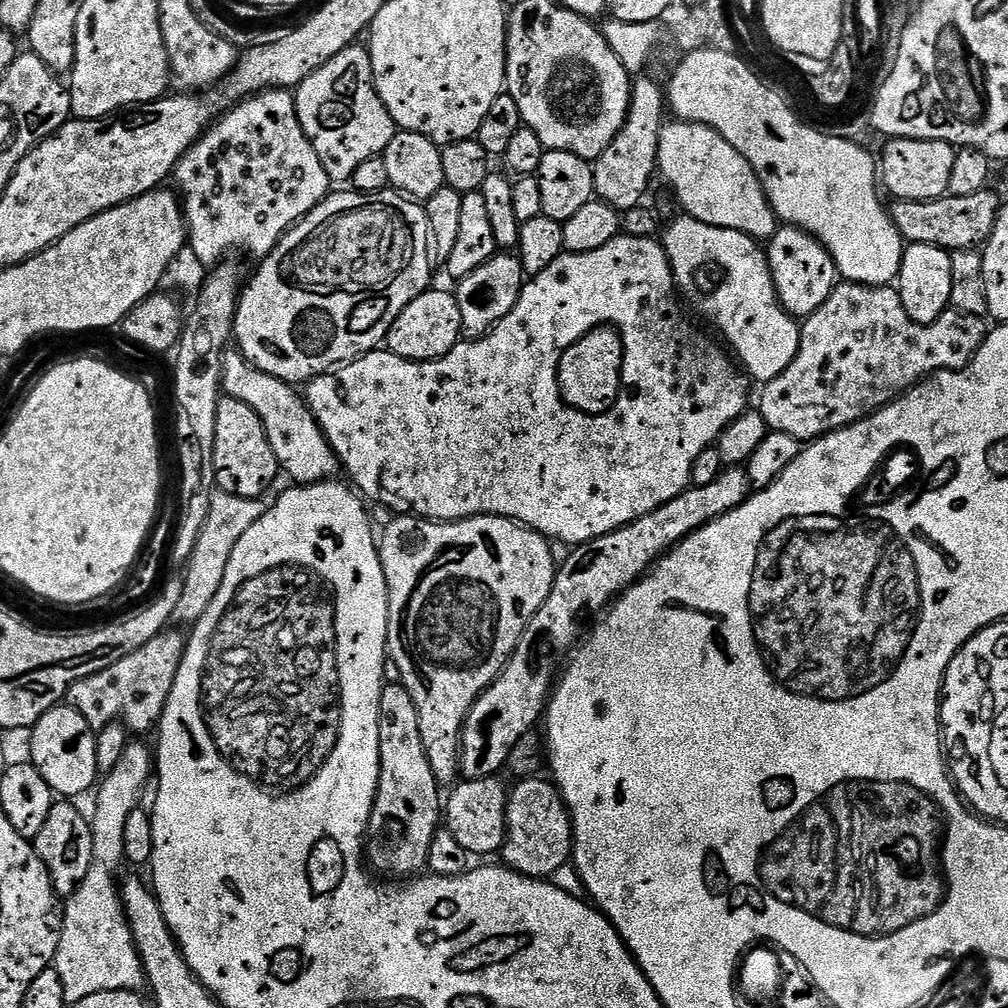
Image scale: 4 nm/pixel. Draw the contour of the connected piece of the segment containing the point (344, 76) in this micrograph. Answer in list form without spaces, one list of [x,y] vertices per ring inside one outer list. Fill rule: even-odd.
[[[351,47],[334,54],[294,92],[298,122],[314,146],[329,181],[351,181],[354,170],[371,156],[383,156],[390,138],[398,131],[372,81],[372,54],[367,48]]]

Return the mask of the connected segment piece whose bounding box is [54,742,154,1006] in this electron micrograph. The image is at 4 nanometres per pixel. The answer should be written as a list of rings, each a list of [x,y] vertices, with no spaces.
[[[130,742],[122,754],[122,759],[114,770],[107,773],[99,781],[96,796],[96,809],[90,812],[90,823],[92,825],[92,837],[94,838],[94,858],[90,866],[90,874],[78,886],[74,895],[67,897],[62,911],[64,921],[62,922],[62,938],[58,942],[56,959],[54,966],[58,970],[58,978],[62,978],[62,990],[66,994],[66,1005],[70,1006],[74,1002],[82,1002],[90,994],[102,994],[106,990],[126,990],[134,992],[145,987],[144,967],[140,961],[140,955],[134,942],[134,934],[128,925],[128,919],[124,913],[124,902],[122,899],[122,888],[116,884],[116,876],[112,871],[116,864],[123,865],[124,843],[122,834],[126,830],[126,818],[134,809],[141,807],[144,796],[144,787],[148,784],[148,779],[154,776],[154,756],[144,744]]]

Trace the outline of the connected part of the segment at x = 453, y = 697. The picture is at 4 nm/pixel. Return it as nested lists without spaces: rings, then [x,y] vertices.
[[[400,514],[395,519],[396,521],[385,530],[384,536],[382,532],[378,540],[380,561],[388,587],[388,655],[398,664],[401,670],[400,683],[408,691],[410,698],[414,698],[414,706],[418,706],[422,742],[426,746],[430,766],[436,775],[436,783],[448,786],[457,779],[455,776],[458,776],[460,732],[464,728],[468,711],[472,709],[481,692],[487,690],[499,678],[501,670],[508,665],[508,659],[514,654],[526,626],[532,621],[534,614],[538,614],[542,602],[550,598],[550,590],[554,586],[558,566],[554,562],[554,554],[550,554],[548,537],[538,534],[525,524],[519,524],[517,520],[507,520],[505,516],[471,516],[468,520],[437,522],[425,520],[415,514]]]

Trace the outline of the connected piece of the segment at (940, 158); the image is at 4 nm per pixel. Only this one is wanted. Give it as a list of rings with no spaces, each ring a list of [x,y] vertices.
[[[889,139],[884,148],[884,153],[878,156],[878,176],[888,187],[888,192],[896,200],[936,200],[939,196],[948,195],[950,174],[954,167],[954,158],[957,149],[953,145],[941,140],[897,140]]]

